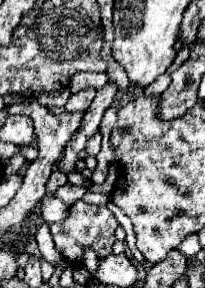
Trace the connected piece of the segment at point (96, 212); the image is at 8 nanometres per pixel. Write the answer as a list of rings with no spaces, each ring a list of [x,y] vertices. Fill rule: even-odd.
[[[76,201],[70,207],[70,217],[62,223],[50,225],[50,231],[54,237],[56,249],[64,255],[66,261],[70,261],[74,267],[78,267],[78,265],[82,265],[82,253],[86,247],[92,247],[98,253],[98,257],[106,257],[112,251],[112,245],[116,241],[114,233],[118,229],[118,225],[120,223],[116,221],[114,213],[108,207],[98,207],[98,205],[88,205],[84,201]]]

